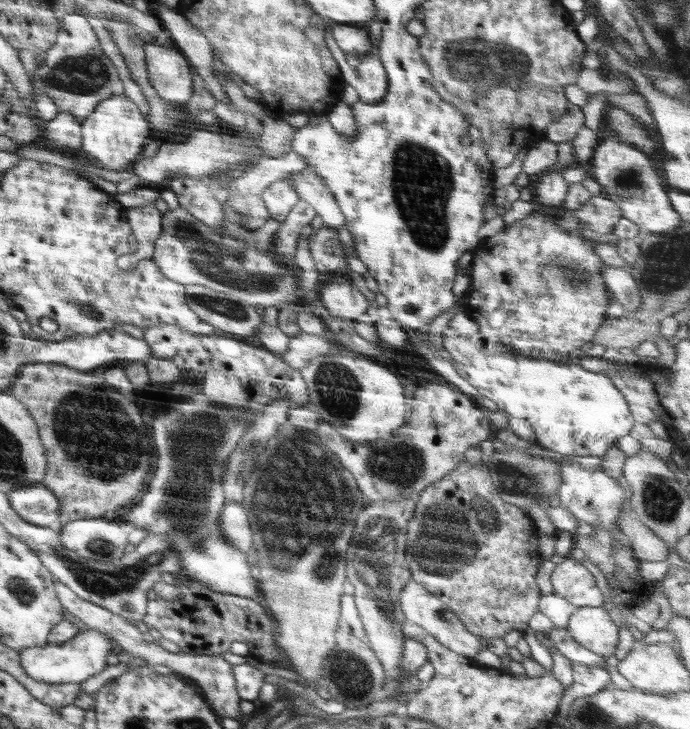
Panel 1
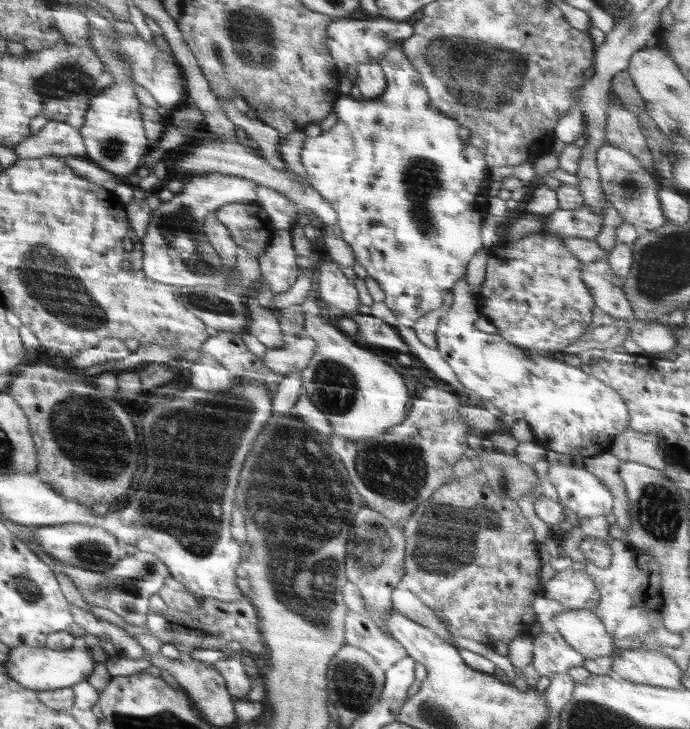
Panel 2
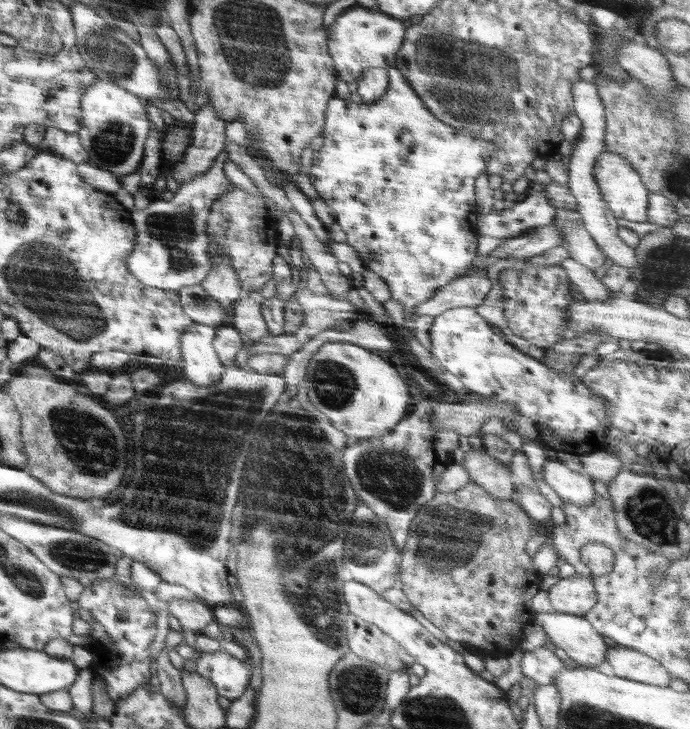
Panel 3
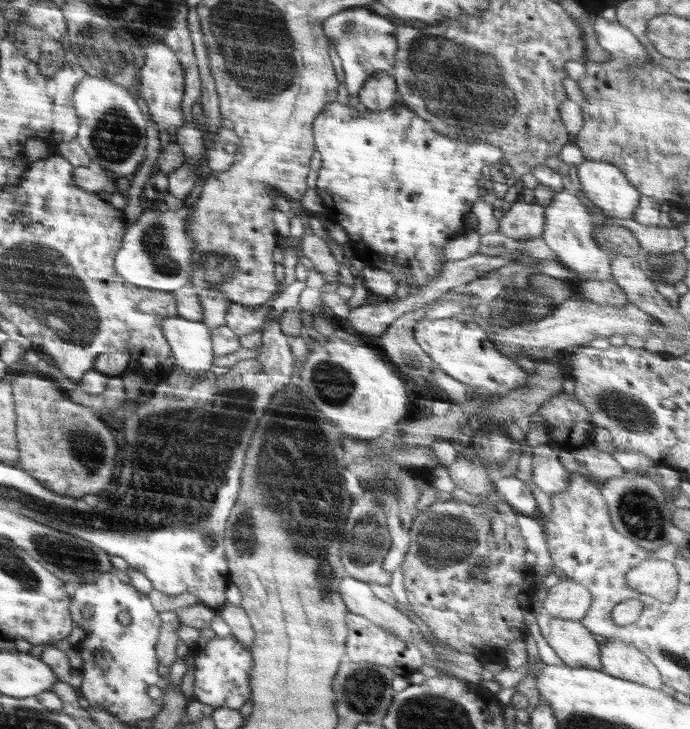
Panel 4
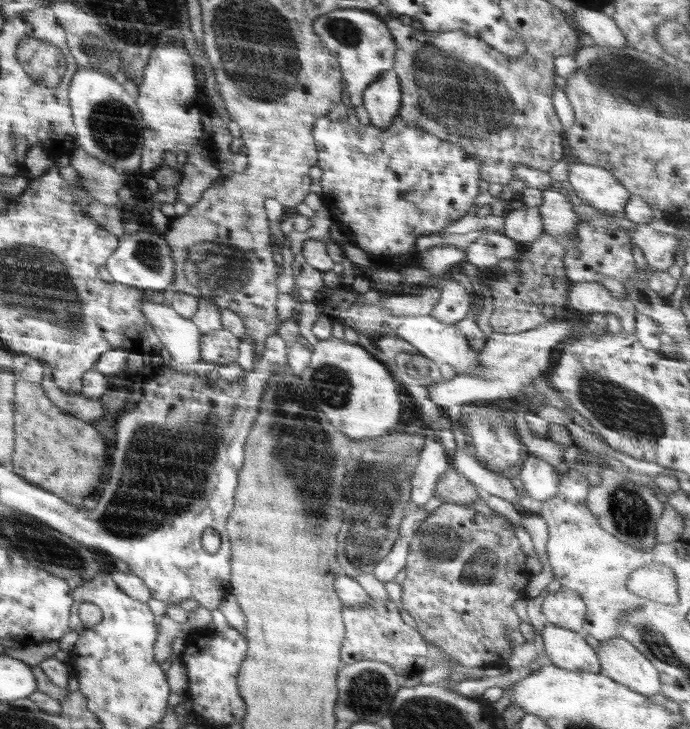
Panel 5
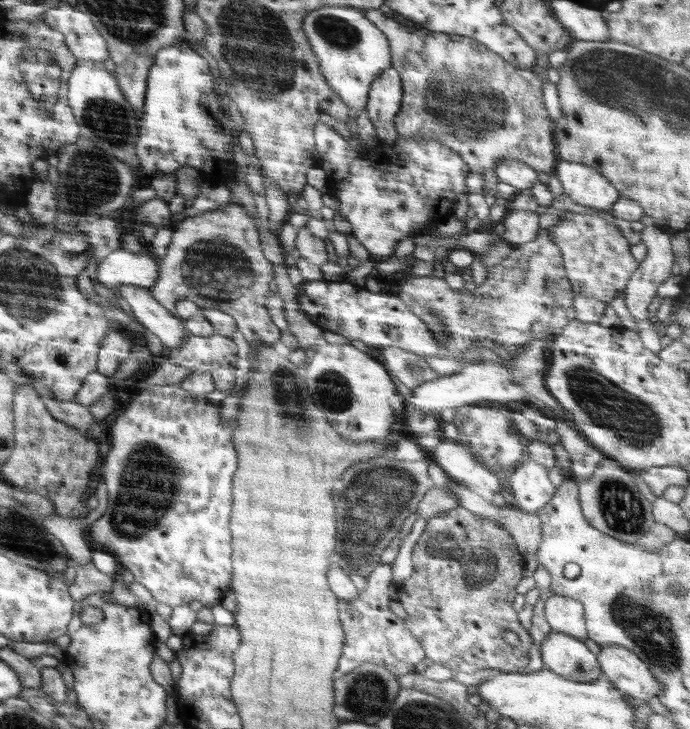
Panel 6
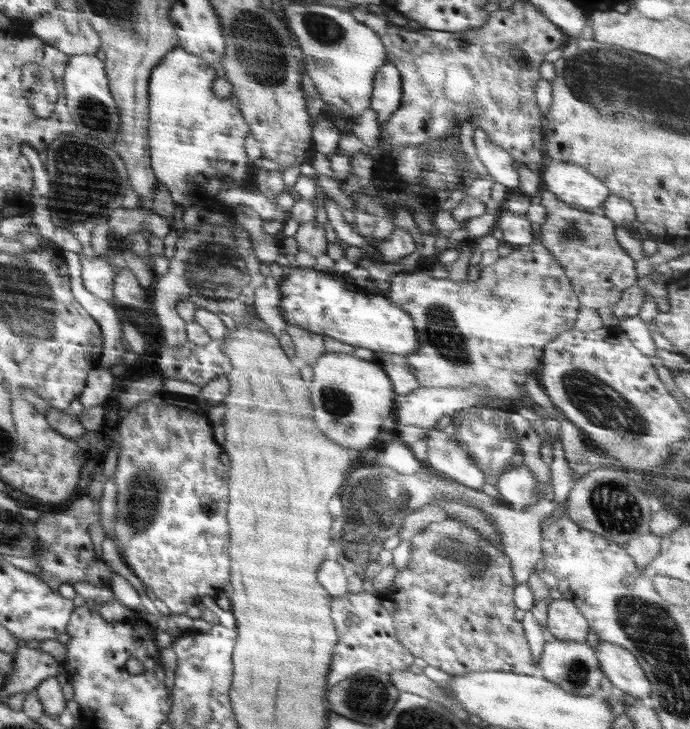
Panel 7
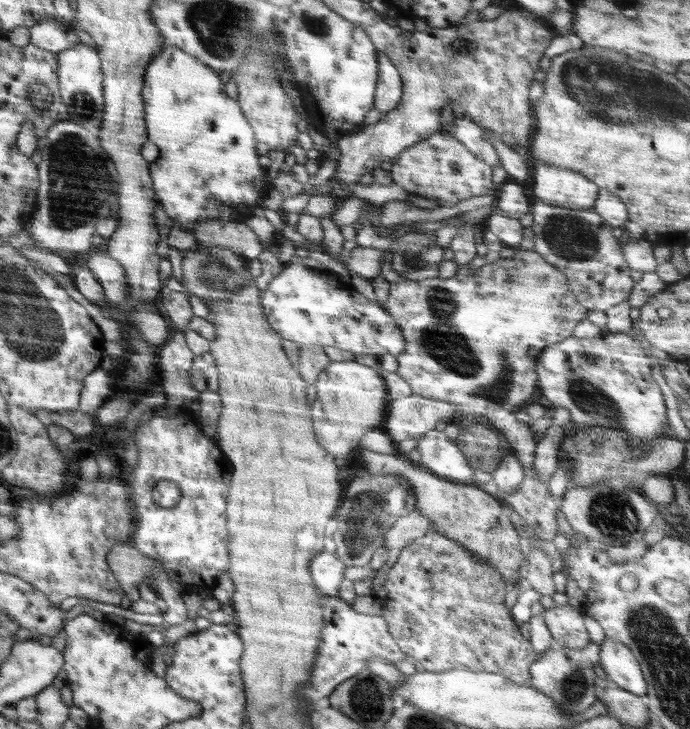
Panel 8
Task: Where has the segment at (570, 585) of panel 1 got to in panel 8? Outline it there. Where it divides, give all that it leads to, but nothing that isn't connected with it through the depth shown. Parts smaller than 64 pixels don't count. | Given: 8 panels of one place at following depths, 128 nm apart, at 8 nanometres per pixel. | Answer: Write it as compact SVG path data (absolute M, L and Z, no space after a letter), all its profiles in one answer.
M555 605L543 612L553 639L563 647L583 650L591 639L584 627L582 612L571 605Z

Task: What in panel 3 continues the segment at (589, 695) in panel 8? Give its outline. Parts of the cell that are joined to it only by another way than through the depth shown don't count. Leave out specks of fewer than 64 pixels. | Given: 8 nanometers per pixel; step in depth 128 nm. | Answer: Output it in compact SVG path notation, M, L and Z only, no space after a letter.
M556 611L537 613L534 624L546 631L550 646L560 647L582 667L598 668L608 653L604 636L583 615Z

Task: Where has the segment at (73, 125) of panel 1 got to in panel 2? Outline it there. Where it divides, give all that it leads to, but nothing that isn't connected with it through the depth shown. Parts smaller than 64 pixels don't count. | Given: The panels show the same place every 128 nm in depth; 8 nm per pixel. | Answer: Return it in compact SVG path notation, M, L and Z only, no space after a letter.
M49 120L36 135L20 141L14 147L18 160L46 156L86 157L86 148L79 129L62 121Z

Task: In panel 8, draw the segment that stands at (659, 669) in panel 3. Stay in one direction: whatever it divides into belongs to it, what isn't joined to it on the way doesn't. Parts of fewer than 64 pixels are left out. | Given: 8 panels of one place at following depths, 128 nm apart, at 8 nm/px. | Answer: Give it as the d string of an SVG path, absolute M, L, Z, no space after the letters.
M608 638L599 645L599 663L607 678L636 696L644 696L647 682L631 651L618 640Z

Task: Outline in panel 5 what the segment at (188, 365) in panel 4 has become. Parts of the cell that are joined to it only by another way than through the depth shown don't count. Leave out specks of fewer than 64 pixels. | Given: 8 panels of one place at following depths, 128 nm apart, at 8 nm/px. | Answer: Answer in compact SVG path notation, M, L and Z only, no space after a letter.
M146 302L143 314L160 342L170 352L173 362L194 364L202 361L200 340L202 331L191 319L178 315L170 306Z

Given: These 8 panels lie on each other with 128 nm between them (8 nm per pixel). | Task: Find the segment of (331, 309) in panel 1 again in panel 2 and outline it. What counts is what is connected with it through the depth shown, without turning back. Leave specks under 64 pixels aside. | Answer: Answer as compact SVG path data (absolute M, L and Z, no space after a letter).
M325 256L318 260L317 291L321 303L338 308L344 316L358 313L361 304L358 291L342 273L342 266Z

